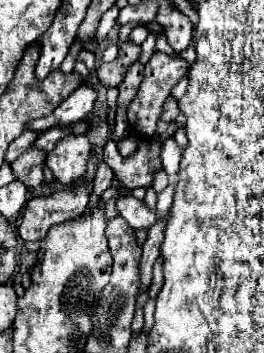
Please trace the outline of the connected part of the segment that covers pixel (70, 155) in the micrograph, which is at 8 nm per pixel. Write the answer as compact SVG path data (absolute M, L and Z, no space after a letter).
M66 135L46 155L46 165L54 173L54 179L62 185L72 185L86 173L90 159L90 141L86 135Z

